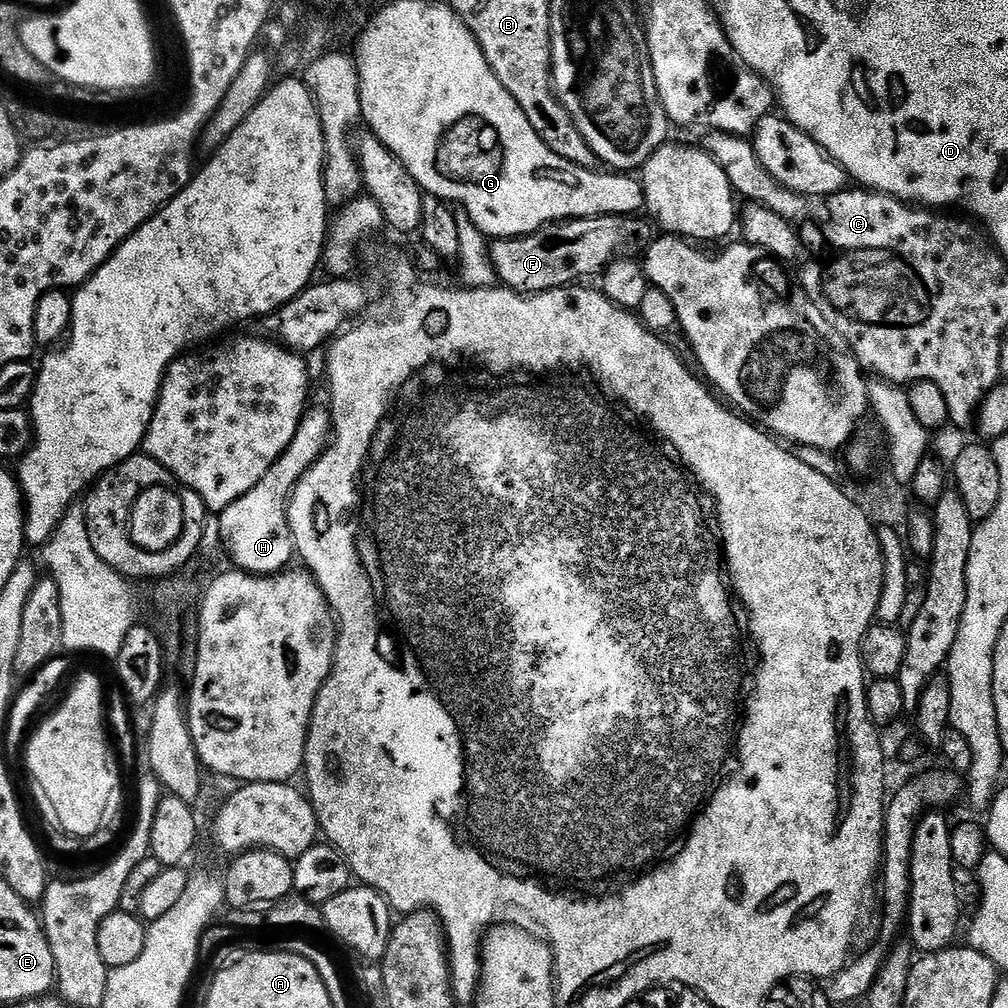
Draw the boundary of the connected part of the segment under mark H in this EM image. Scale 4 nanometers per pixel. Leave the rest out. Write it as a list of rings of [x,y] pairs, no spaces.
[[[309,407],[298,422],[298,430],[286,446],[286,450],[262,474],[262,482],[254,486],[238,502],[230,502],[224,512],[219,513],[220,544],[228,551],[235,567],[254,576],[274,576],[285,571],[294,560],[292,531],[288,525],[288,502],[296,484],[314,466],[314,462],[328,449],[334,435],[332,416],[322,408]]]

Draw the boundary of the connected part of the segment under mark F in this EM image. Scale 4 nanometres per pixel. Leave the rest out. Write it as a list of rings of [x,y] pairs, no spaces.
[[[605,213],[570,221],[554,220],[529,236],[500,238],[491,245],[492,264],[499,283],[521,294],[535,294],[573,285],[578,278],[599,275],[615,259],[616,250],[630,242],[640,250],[647,249],[654,239],[653,223],[646,216],[628,217]]]

